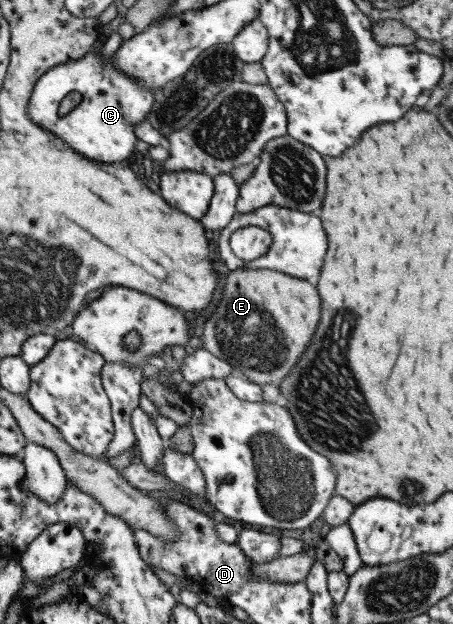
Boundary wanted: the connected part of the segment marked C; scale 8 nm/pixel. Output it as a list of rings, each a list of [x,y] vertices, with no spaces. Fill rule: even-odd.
[[[90,48],[81,58],[56,64],[44,72],[32,88],[26,114],[32,122],[46,128],[89,160],[125,164],[133,157],[138,141],[134,135],[135,123],[146,118],[156,89],[145,89],[136,78],[120,72],[112,66],[112,57],[103,62],[101,48]],[[69,92],[77,92],[81,100],[66,115],[59,117],[57,106]]]

